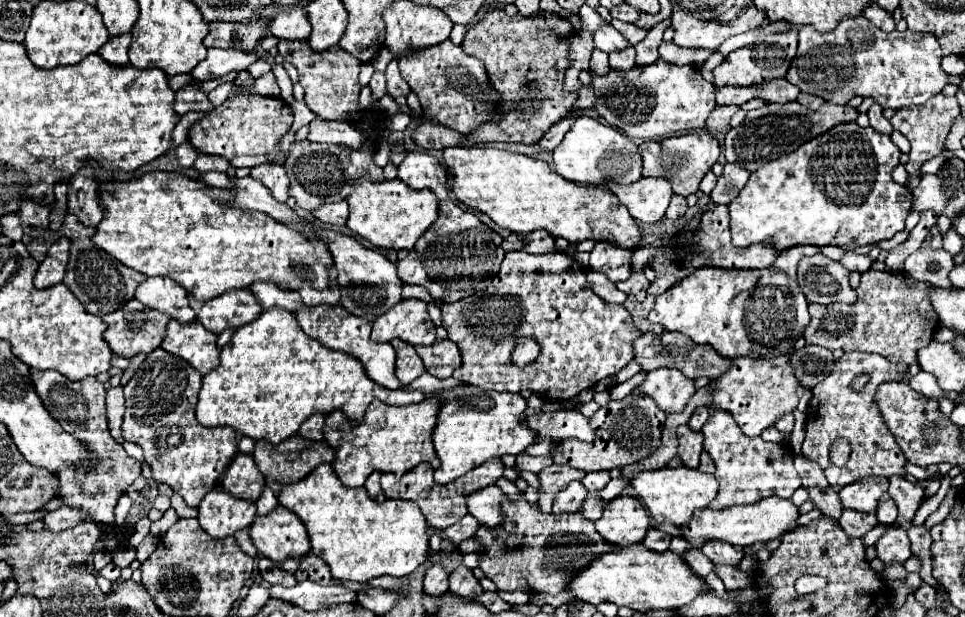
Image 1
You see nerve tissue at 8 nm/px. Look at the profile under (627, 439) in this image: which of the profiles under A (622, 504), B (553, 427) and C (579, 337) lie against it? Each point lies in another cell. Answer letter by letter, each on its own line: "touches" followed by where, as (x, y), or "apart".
A: apart
B: touches (579, 438)
C: apart

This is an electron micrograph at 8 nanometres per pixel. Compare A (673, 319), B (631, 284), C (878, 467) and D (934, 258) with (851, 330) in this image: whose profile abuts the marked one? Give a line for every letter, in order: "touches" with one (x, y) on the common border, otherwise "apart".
A: touches (809, 319)
B: apart
C: touches (878, 354)
D: touches (916, 279)

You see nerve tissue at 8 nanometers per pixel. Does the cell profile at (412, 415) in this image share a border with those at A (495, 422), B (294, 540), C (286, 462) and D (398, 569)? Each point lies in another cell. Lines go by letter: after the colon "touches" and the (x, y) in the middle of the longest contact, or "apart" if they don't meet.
A: touches (434, 430)
B: apart
C: touches (332, 448)
D: touches (340, 479)

